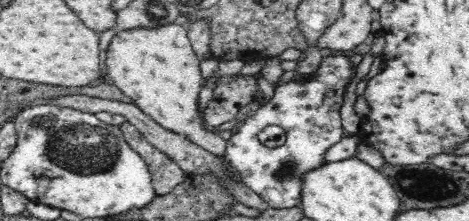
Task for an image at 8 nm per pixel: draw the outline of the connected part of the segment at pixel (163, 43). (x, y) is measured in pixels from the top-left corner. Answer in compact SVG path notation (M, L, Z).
M170 22L164 26L140 26L118 31L106 50L106 71L112 84L134 100L152 120L164 128L187 136L208 152L222 157L227 140L204 124L198 113L198 96L204 83L200 73L200 58L194 53L188 27Z

